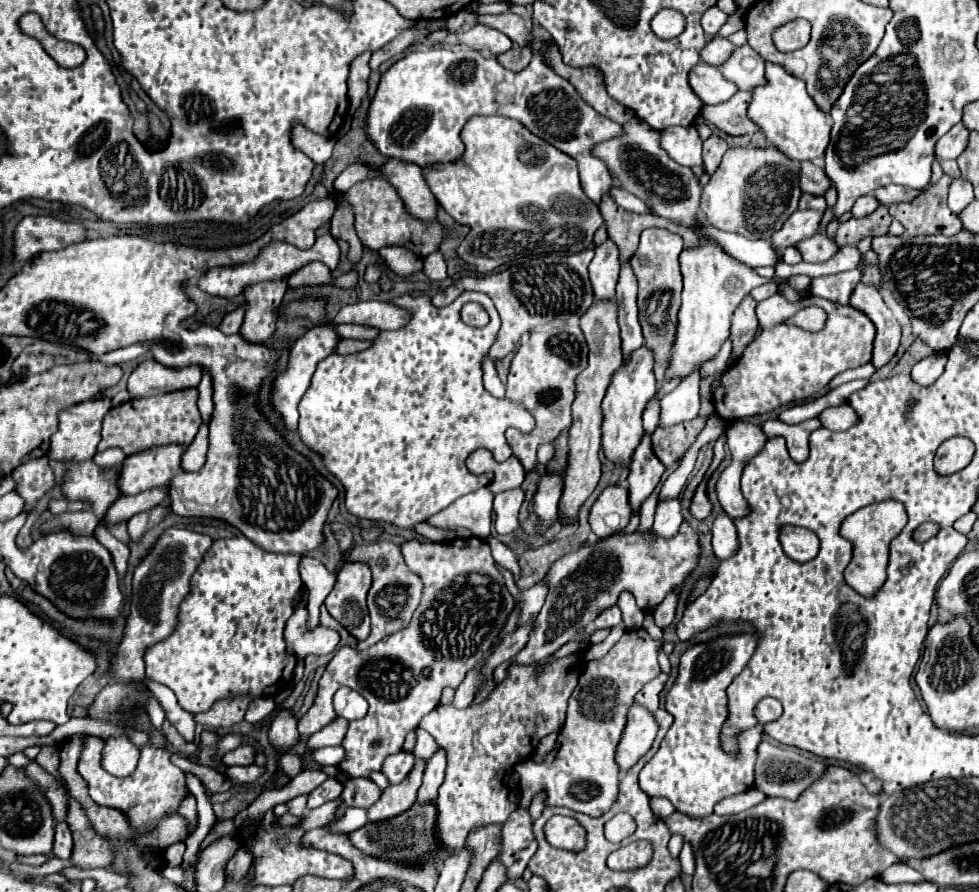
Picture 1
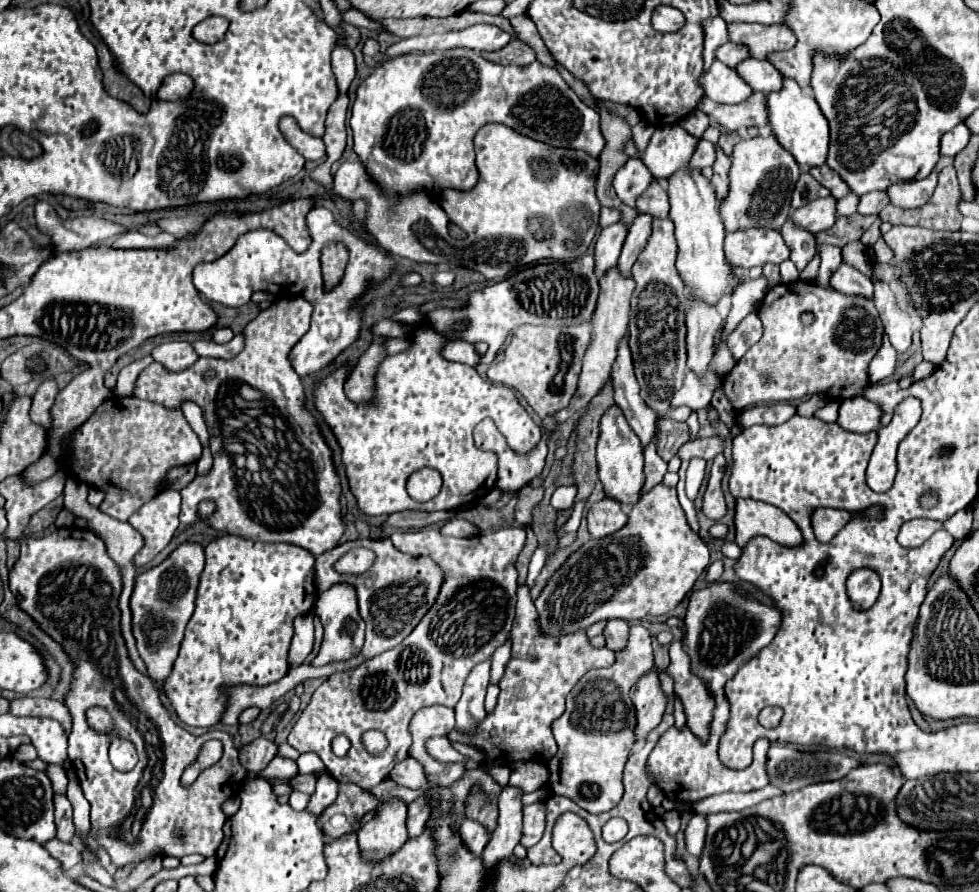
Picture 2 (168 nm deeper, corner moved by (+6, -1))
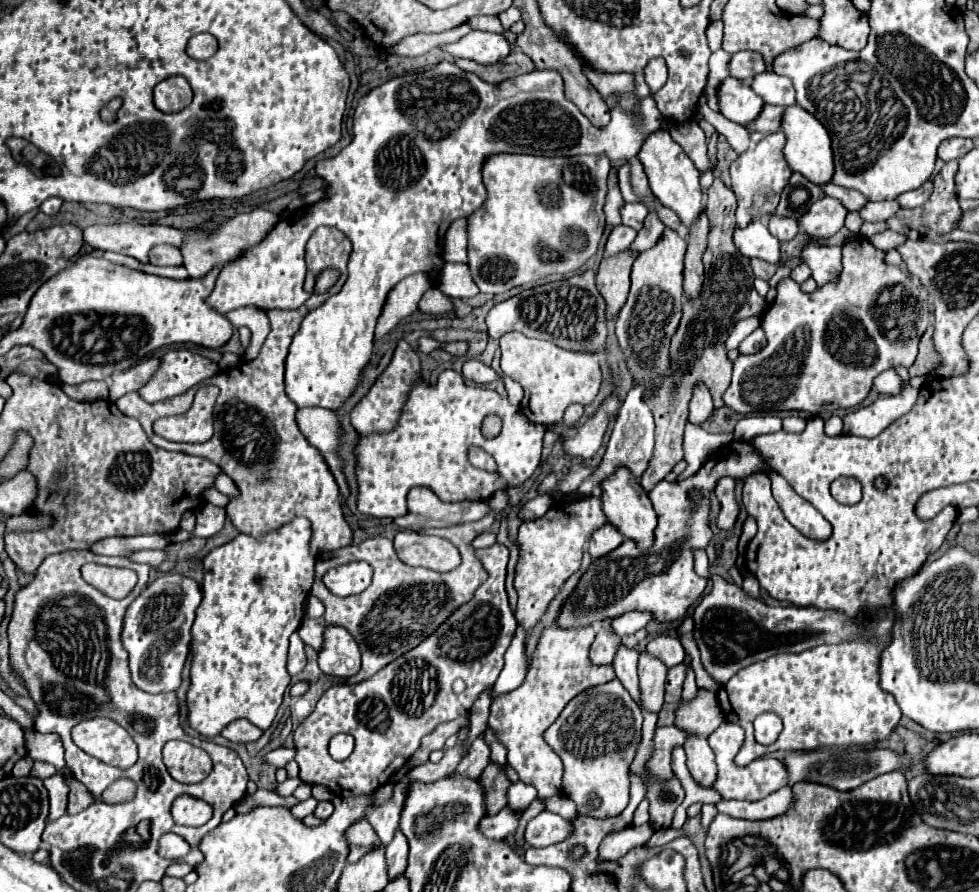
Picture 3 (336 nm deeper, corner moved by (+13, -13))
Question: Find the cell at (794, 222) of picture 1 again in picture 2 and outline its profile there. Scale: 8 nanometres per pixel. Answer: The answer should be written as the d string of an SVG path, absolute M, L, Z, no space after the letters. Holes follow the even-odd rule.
M827 196L827 198L817 198L809 204L805 204L803 208L795 210L791 214L791 218L803 226L809 232L821 232L827 230L835 224L837 220L837 198Z

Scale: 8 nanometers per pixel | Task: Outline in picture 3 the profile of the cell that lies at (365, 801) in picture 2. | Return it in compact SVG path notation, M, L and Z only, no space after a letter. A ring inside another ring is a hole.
M362 818L360 822L354 822L346 832L344 838L348 842L348 862L356 862L358 858L362 858L372 846L376 846L378 836L376 832L370 828L368 820Z

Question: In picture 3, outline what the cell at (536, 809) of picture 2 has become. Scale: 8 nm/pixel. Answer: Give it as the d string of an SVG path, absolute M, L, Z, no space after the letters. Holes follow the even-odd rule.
M544 810L528 822L524 838L526 838L528 846L544 848L544 846L550 846L550 844L564 840L570 832L572 832L570 820L564 820L562 816Z

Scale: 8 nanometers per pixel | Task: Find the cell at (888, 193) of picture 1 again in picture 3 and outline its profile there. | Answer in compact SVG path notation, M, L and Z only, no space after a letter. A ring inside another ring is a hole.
M924 182L920 188L900 194L896 202L900 202L900 208L918 208L930 198L930 194L932 194L932 182Z

